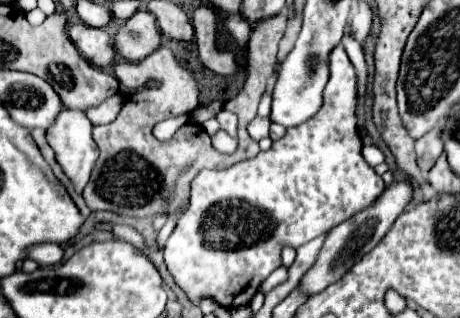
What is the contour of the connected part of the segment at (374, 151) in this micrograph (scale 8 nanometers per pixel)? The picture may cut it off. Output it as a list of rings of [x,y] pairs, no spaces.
[[[364,147],[364,159],[368,161],[368,165],[372,165],[372,167],[376,167],[376,165],[380,165],[380,163],[384,163],[384,153],[378,149],[378,147]]]

